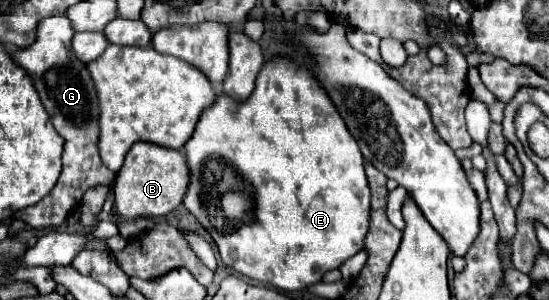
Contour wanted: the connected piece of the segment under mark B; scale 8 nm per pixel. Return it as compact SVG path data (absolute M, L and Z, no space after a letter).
M134 143L124 159L122 169L114 181L114 207L116 213L110 217L112 223L120 225L140 217L164 217L174 211L188 187L188 165L182 151L158 147L154 143Z

